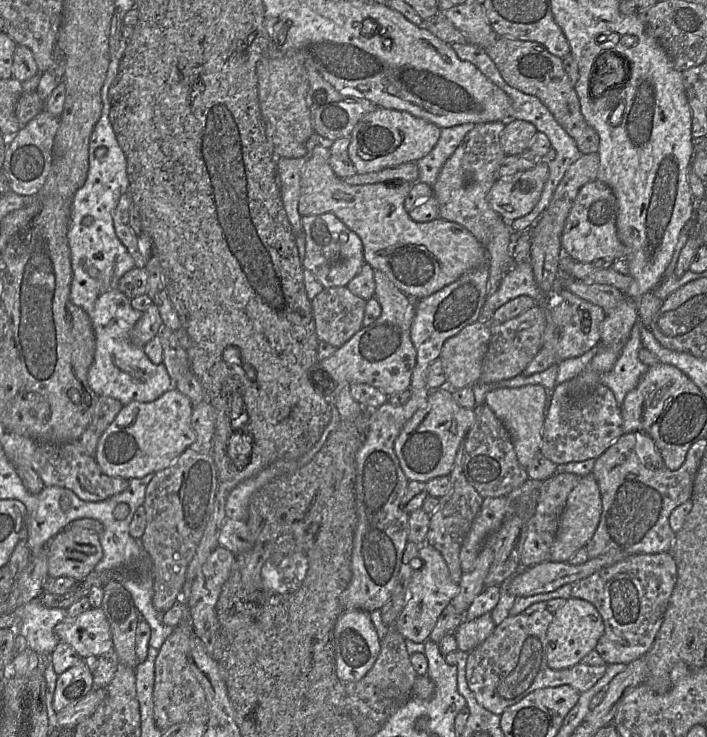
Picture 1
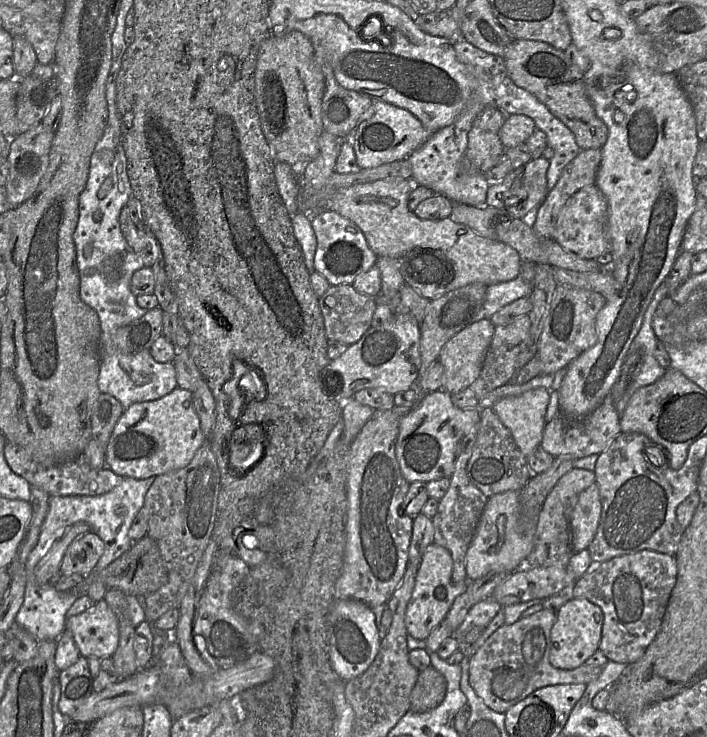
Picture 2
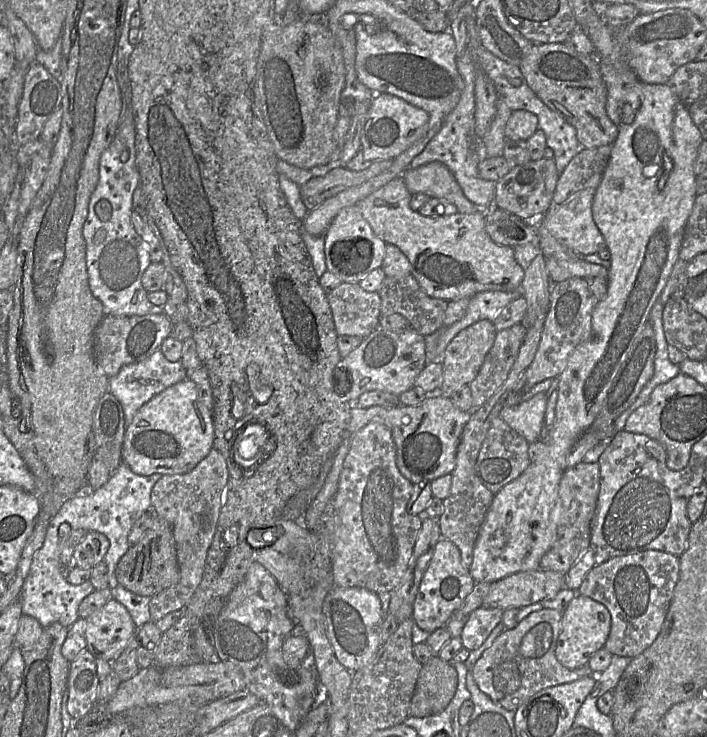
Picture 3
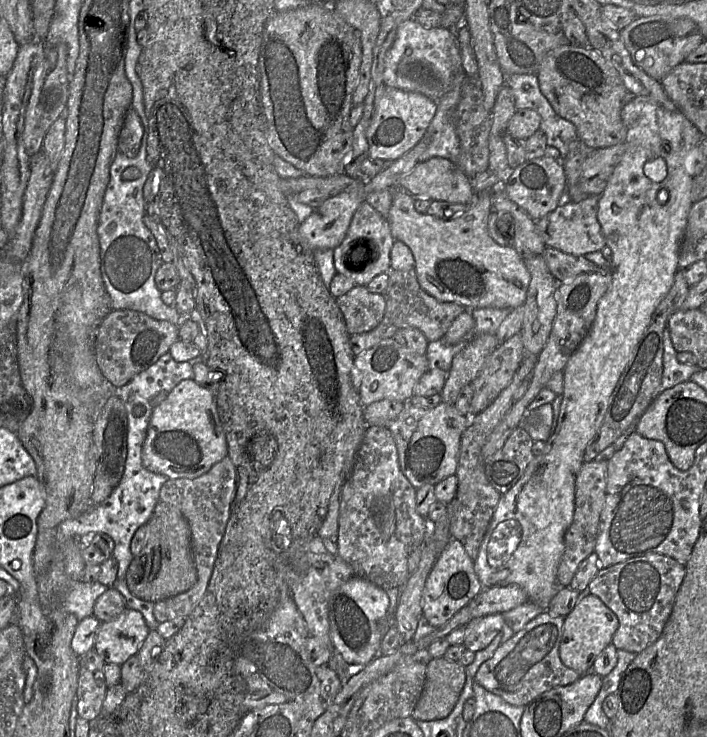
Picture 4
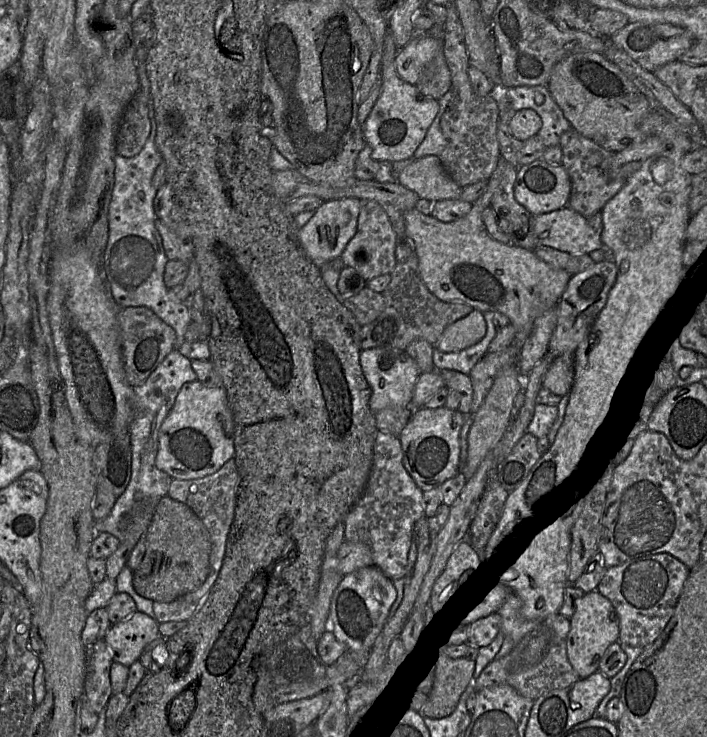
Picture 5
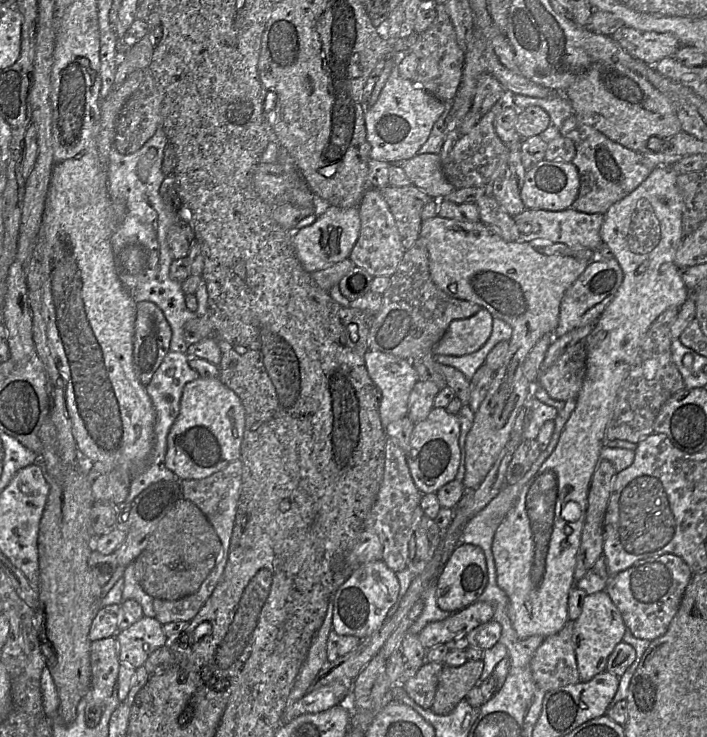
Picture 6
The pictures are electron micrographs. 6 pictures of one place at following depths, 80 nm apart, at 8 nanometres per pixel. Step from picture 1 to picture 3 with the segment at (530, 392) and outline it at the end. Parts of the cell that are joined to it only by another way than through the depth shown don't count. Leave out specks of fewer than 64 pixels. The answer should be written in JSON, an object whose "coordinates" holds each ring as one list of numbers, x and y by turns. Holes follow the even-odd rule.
{"coordinates":[[538,393,518,404,505,405,499,417,531,444,541,437,547,402,548,394]]}

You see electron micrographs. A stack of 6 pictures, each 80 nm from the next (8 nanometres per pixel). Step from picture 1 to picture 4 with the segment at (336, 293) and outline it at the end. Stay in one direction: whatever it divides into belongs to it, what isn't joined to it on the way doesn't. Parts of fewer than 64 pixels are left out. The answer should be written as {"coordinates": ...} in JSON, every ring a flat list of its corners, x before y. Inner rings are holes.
{"coordinates":[[356,285,335,300,350,336,373,330,384,317,384,296,368,291,365,286]]}

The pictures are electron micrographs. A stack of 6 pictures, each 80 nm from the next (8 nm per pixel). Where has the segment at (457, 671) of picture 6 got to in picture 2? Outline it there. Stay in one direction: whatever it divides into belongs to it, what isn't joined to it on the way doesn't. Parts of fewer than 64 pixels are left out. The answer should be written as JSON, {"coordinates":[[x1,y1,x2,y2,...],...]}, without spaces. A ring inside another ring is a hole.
{"coordinates":[[431,665,422,671,411,692,411,710,427,712,438,707,445,698,447,682,443,674]]}

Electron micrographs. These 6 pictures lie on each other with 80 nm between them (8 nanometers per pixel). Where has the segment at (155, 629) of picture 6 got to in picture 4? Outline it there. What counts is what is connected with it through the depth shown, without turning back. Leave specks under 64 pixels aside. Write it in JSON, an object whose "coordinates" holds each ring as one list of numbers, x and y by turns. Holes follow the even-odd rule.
{"coordinates":[[127,607,114,620,101,623,95,639,94,649,106,663,121,666,131,656,138,654,149,631,150,628,147,626,142,614]]}

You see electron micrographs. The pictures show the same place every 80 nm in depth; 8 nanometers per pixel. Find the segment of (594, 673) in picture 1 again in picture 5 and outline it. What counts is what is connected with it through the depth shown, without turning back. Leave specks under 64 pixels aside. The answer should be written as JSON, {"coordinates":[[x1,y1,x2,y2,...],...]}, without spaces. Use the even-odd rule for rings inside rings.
{"coordinates":[[559,614,545,618,536,628,515,643,507,655,494,659,482,670,475,680,475,691,498,684,507,684,523,697,535,700,549,691,574,684,580,677,567,658,566,639,569,630,568,618]]}

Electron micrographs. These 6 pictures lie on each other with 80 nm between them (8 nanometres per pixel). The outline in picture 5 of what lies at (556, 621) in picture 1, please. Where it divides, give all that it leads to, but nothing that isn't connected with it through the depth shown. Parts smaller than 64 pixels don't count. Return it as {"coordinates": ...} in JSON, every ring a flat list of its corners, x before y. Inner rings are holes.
{"coordinates":[[597,590,585,593,569,619,570,630,566,639,567,658,580,679,587,678,599,669,607,648,619,638,619,617,611,601]]}

